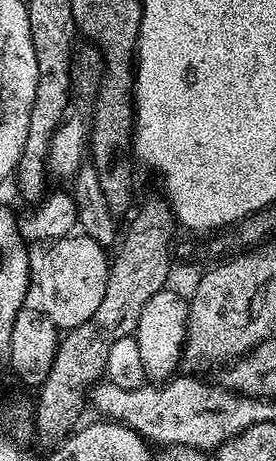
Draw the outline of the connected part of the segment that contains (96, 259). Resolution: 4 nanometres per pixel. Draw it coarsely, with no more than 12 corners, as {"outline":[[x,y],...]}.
{"outline":[[57,239],[36,264],[40,307],[60,330],[104,299],[107,249]]}

